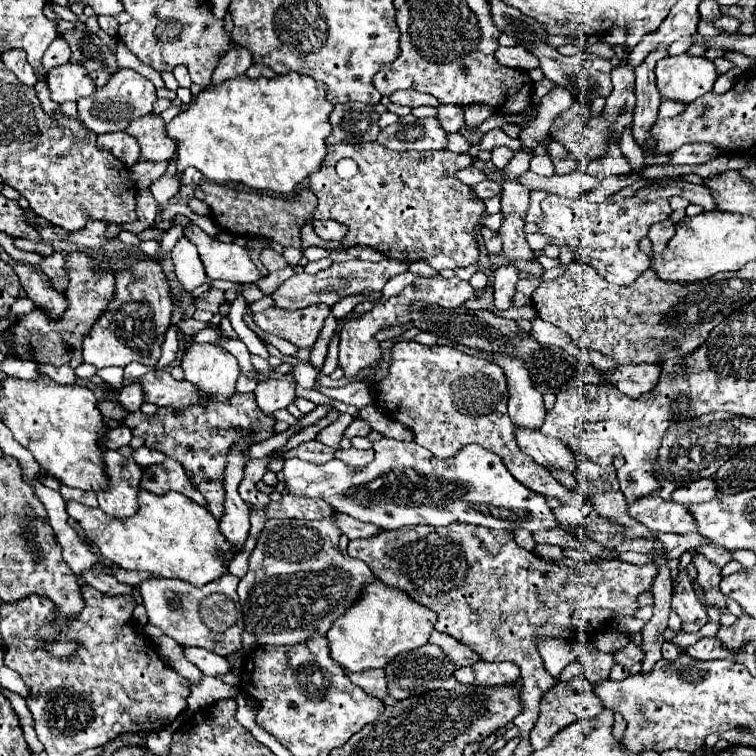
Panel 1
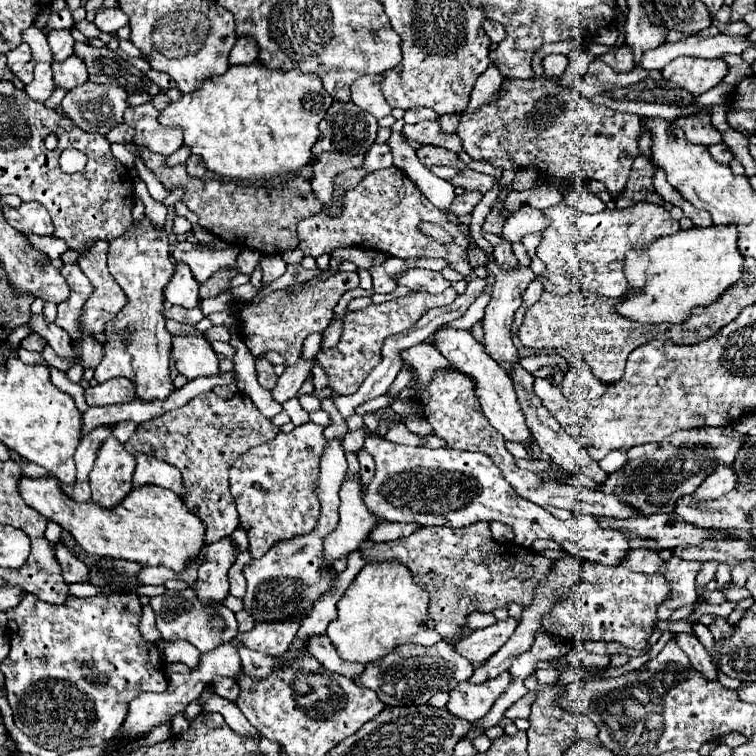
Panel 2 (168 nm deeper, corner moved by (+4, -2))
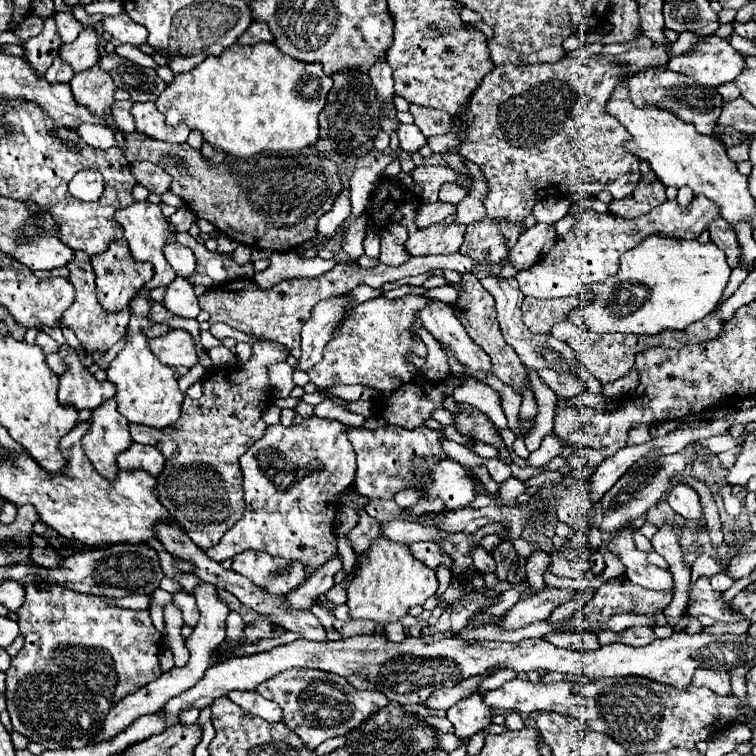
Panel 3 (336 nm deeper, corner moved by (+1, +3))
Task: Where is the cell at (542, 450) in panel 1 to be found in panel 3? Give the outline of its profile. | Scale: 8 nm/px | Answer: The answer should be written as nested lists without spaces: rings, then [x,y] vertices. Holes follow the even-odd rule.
[[[432,300],[430,304],[426,304],[420,310],[418,316],[420,316],[424,328],[436,340],[450,346],[454,356],[468,368],[466,374],[472,374],[476,370],[492,370],[488,356],[484,354],[484,350],[480,350],[480,346],[476,346],[472,342],[472,338],[468,338],[464,326],[456,318],[452,306],[444,304],[440,300]]]

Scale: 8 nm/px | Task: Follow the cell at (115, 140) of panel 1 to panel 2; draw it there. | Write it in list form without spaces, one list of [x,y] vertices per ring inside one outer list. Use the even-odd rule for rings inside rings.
[[[121,123],[121,127],[113,127],[113,131],[109,131],[105,135],[105,139],[109,143],[131,143],[133,141],[133,129],[127,123]]]

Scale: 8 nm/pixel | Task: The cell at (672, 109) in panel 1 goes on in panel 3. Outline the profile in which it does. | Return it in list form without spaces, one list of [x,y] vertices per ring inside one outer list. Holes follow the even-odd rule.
[[[726,82],[726,84],[718,86],[718,92],[720,92],[720,96],[724,98],[724,102],[736,100],[736,98],[740,96],[740,90],[736,88],[736,84],[734,84],[734,82]]]

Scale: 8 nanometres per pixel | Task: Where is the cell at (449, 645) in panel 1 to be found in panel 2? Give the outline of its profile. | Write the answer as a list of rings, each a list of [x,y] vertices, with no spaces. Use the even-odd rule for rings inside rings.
[[[507,619],[507,621],[497,621],[491,627],[485,629],[475,629],[469,635],[459,637],[457,641],[453,641],[451,645],[455,647],[457,653],[461,653],[465,659],[469,659],[469,663],[473,663],[473,667],[479,667],[481,663],[485,663],[501,645],[505,645],[505,641],[513,635],[517,627],[515,619]]]

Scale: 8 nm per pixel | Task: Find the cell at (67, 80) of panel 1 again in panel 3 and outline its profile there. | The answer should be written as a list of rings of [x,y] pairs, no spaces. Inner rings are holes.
[[[84,28],[80,36],[70,42],[60,46],[60,58],[72,66],[74,72],[82,72],[86,68],[92,68],[98,60],[98,34],[92,28]]]

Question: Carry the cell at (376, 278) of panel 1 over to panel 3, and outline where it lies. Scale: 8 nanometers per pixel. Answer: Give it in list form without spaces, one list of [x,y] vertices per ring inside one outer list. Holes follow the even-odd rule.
[[[484,216],[480,222],[468,224],[464,244],[460,246],[462,254],[474,256],[476,260],[502,260],[508,256],[510,248],[518,242],[518,236],[524,232],[524,222],[494,220]]]

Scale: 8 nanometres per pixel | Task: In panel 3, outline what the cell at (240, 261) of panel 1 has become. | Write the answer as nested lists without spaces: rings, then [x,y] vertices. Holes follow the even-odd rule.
[[[170,242],[162,248],[162,252],[164,252],[164,258],[168,260],[168,264],[174,268],[174,272],[178,276],[188,278],[194,272],[196,258],[194,258],[194,252],[190,248],[186,248],[178,242]]]

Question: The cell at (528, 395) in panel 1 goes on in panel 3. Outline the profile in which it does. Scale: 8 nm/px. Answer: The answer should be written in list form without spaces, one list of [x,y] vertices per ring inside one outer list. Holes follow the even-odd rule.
[[[534,224],[520,236],[518,244],[510,250],[510,264],[518,270],[534,266],[544,254],[548,254],[548,250],[552,250],[556,238],[558,234],[552,224]]]

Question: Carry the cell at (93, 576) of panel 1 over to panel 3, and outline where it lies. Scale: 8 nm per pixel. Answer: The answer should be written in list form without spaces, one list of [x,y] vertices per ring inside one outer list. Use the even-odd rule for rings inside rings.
[[[32,534],[30,536],[30,544],[32,544],[32,550],[30,550],[30,558],[34,564],[42,566],[42,568],[56,568],[60,564],[60,556],[58,552],[46,544],[46,540],[38,534]]]

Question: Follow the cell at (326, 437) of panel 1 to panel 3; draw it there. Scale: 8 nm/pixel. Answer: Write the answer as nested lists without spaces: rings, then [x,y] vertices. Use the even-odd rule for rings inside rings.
[[[256,550],[236,554],[232,558],[232,570],[236,574],[244,574],[270,594],[288,594],[304,582],[304,566],[300,566],[300,562],[288,562],[280,556],[270,556]]]

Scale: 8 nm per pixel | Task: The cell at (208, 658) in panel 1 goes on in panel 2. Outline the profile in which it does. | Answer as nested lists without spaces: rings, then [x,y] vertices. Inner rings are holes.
[[[213,675],[213,687],[217,691],[217,695],[229,699],[229,701],[235,701],[237,695],[239,695],[239,687],[237,687],[237,681],[235,679],[225,679],[223,675]]]

